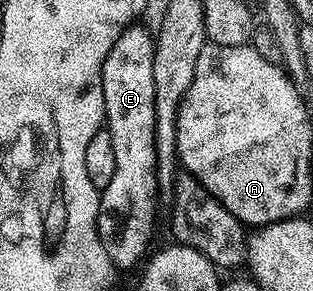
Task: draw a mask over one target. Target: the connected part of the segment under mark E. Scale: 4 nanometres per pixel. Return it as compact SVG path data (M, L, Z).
M128 26L113 42L103 63L103 97L105 106L106 131L113 138L113 150L117 157L117 171L113 182L102 188L99 194L99 213L97 214L97 234L105 254L118 269L131 268L139 259L142 261L152 247L151 235L155 232L155 199L161 196L157 182L157 146L155 145L155 87L153 86L153 62L155 61L156 37L147 28Z

